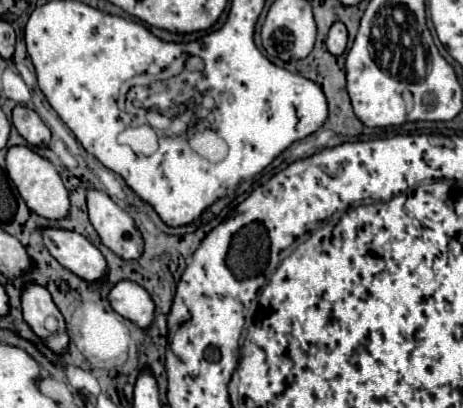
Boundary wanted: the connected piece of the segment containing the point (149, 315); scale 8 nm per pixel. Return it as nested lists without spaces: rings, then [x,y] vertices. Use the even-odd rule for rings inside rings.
[[[133,281],[117,283],[109,293],[111,307],[141,329],[149,329],[155,319],[155,303],[151,295]]]

